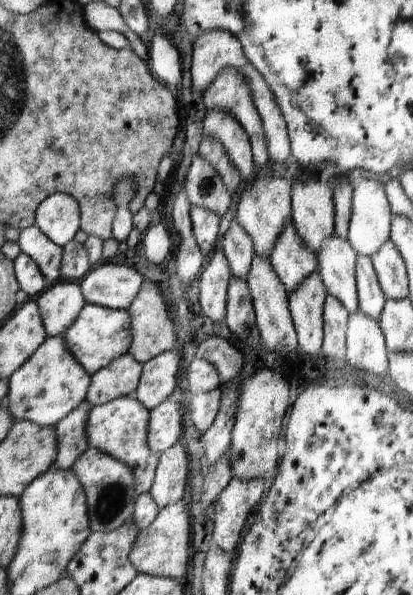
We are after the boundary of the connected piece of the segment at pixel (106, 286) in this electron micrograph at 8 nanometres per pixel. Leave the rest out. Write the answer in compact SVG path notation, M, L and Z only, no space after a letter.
M105 262L81 279L87 303L114 310L127 310L139 295L141 283L143 275L137 269Z

